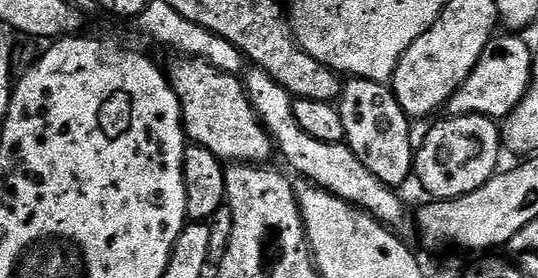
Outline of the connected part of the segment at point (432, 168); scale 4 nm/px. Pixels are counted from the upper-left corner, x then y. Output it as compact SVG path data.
M450 116L445 118L417 145L413 153L413 175L434 200L455 200L472 194L499 171L498 151L503 151L499 125L489 116Z

